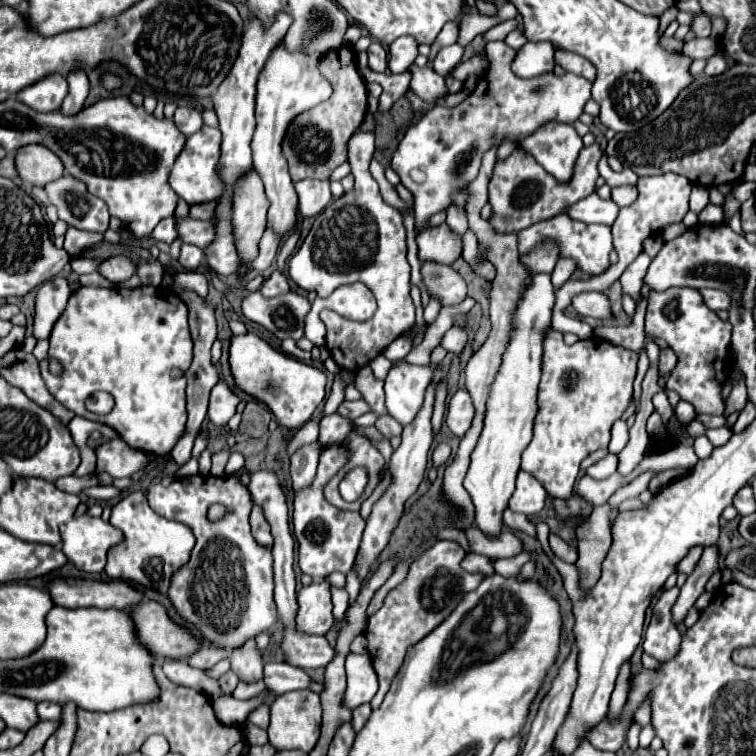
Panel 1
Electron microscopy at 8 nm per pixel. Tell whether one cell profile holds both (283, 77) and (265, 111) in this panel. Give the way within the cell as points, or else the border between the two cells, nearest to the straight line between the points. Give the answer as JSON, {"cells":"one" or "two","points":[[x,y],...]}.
{"cells":"one","points":[[276,93]]}

